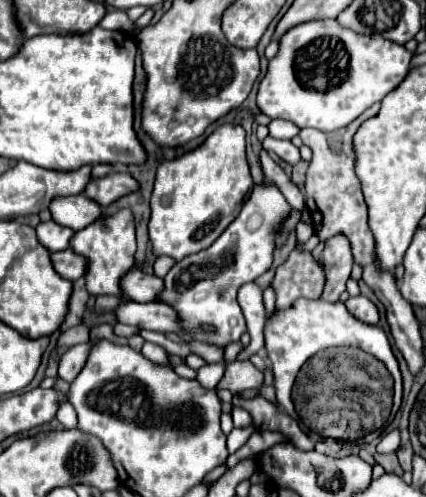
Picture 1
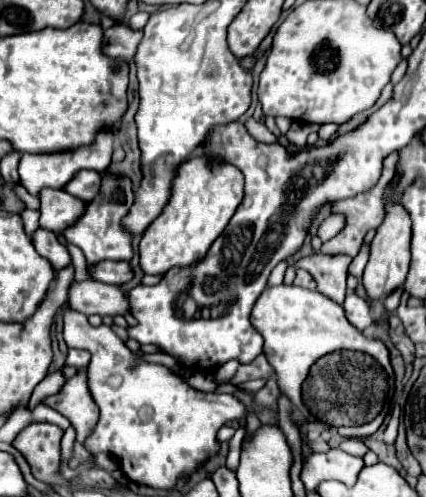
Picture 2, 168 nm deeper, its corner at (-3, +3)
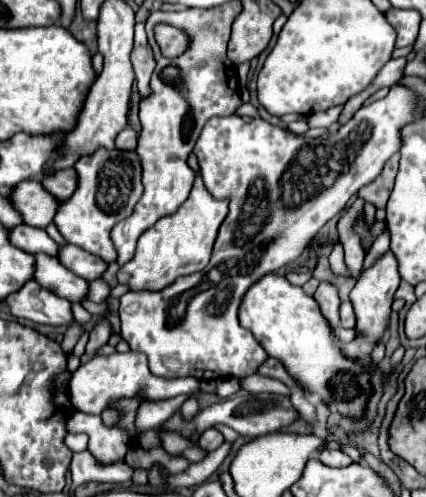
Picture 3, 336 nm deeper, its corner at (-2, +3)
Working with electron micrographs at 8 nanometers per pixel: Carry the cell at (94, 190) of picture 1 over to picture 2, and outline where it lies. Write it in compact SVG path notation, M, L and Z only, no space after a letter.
M80 170L74 176L74 182L70 182L70 186L66 190L84 202L90 202L98 196L100 188L102 188L102 174L100 172Z

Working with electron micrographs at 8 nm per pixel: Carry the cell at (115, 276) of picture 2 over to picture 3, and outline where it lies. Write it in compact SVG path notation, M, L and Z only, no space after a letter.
M63 244L57 252L57 258L67 270L71 270L73 274L77 274L85 280L99 278L103 274L103 270L107 268L107 264L101 258L97 258L73 244Z

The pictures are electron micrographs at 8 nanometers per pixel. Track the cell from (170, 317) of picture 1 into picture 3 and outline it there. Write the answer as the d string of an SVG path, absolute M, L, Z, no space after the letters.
M35 254L35 280L53 294L69 302L81 302L87 296L87 282L77 274L65 270L55 256Z

